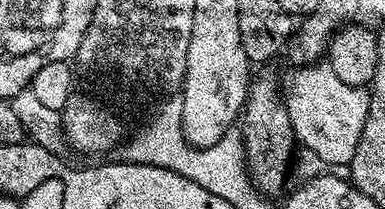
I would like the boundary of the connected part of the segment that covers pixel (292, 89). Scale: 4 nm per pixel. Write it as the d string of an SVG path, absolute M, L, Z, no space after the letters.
M309 62L297 67L301 68L283 82L283 103L300 147L313 151L326 166L349 165L355 146L359 146L359 134L363 134L363 122L367 122L368 91L347 86L324 63Z

